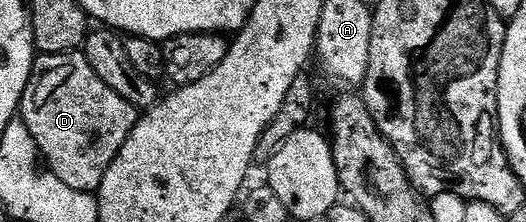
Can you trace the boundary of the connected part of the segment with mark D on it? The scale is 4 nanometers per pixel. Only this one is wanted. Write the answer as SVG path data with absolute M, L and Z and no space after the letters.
M82 52L38 54L34 59L30 81L28 101L24 106L24 121L28 132L32 132L36 140L41 157L48 163L48 169L60 180L64 180L68 188L97 192L112 160L116 160L120 148L124 148L128 136L136 128L140 117L138 107L128 104L128 100L124 100L120 92L112 92L112 88L108 88L108 84L104 84L104 80L96 76L92 64L88 64L85 53Z

